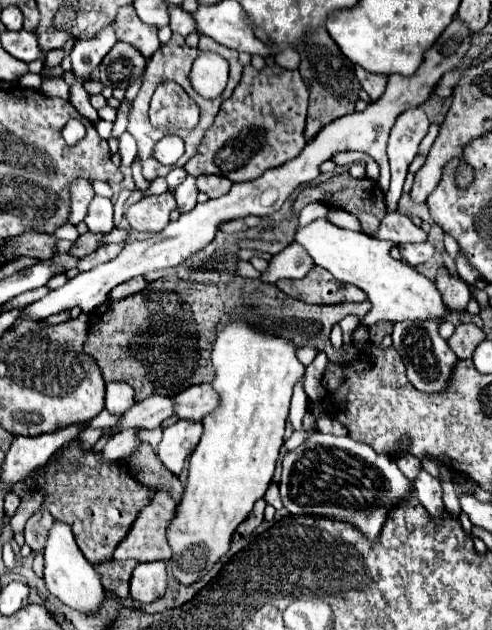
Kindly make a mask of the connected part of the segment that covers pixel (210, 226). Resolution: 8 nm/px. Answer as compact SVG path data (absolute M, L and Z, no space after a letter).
M454 17L454 23L450 23L446 27L446 31L442 33L442 37L426 51L426 57L424 57L418 73L414 73L412 77L390 75L384 95L378 101L370 103L366 107L366 111L350 113L346 117L340 117L338 121L332 121L330 125L326 125L316 135L316 139L312 139L302 149L302 153L298 157L286 161L284 165L280 165L276 169L270 169L268 173L264 173L262 177L258 177L254 181L234 183L226 195L222 195L218 199L208 199L206 203L198 203L190 213L182 213L178 221L170 221L166 225L166 229L162 233L154 235L152 239L128 243L128 247L114 261L102 263L102 265L90 269L86 273L78 273L64 287L54 289L46 297L22 307L18 321L44 321L46 317L56 315L60 311L70 311L72 307L80 307L84 313L90 313L94 307L98 307L106 301L106 295L116 285L120 285L120 283L124 283L136 275L146 275L148 271L166 269L166 267L174 267L174 265L182 263L186 257L190 257L190 253L196 253L198 249L202 249L202 245L208 245L214 239L214 235L222 223L232 221L232 219L242 219L248 215L256 215L256 217L272 215L274 211L278 211L284 205L284 201L292 195L292 191L296 191L296 187L314 181L320 175L320 165L324 161L332 159L336 153L362 151L362 153L372 155L380 165L378 185L386 193L388 183L390 183L386 143L388 143L388 135L390 135L390 129L392 129L396 117L410 107L422 105L432 95L432 89L440 81L440 77L460 65L468 47L470 47L470 33L466 33L466 25L458 25L458 17Z

